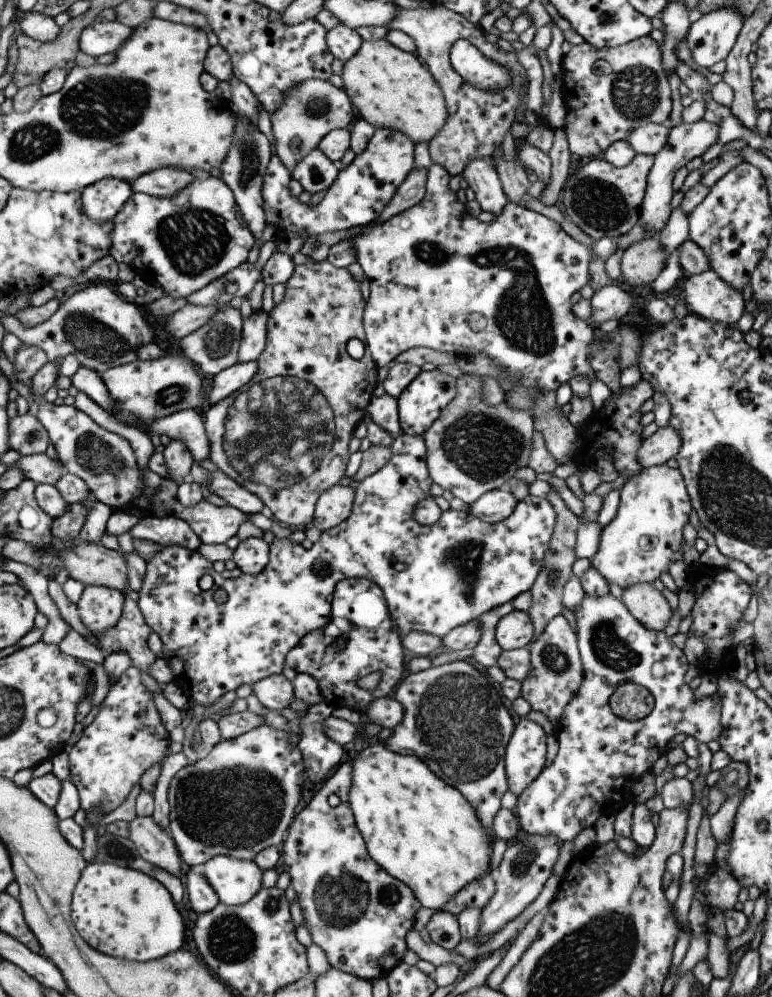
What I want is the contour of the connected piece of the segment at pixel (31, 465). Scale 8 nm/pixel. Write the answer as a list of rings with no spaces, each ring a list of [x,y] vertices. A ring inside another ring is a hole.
[[[46,453],[21,455],[19,460],[12,464],[11,467],[20,468],[22,474],[35,482],[36,485],[54,485],[60,480],[60,476],[66,473],[60,459],[52,460]]]

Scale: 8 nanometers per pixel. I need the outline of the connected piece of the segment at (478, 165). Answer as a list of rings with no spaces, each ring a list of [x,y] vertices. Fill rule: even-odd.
[[[489,157],[474,158],[466,164],[462,177],[475,194],[476,201],[484,212],[500,216],[509,201],[500,182],[497,170],[490,164]]]

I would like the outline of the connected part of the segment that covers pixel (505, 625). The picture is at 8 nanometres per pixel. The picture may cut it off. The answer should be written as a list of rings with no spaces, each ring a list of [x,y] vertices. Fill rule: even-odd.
[[[514,610],[498,622],[495,637],[502,651],[521,649],[533,641],[534,627],[531,616],[524,611]]]

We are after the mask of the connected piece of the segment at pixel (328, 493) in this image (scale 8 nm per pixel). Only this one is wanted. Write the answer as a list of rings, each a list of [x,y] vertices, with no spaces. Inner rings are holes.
[[[334,485],[320,494],[315,504],[311,526],[327,531],[350,516],[354,506],[355,490],[350,486]]]

